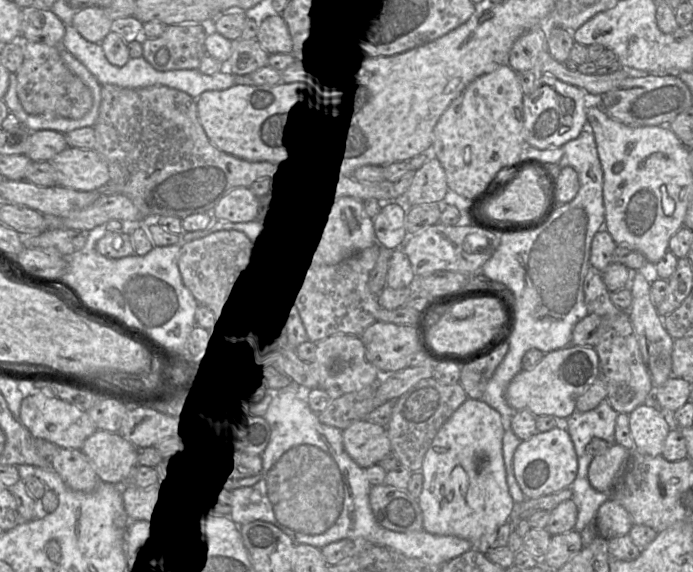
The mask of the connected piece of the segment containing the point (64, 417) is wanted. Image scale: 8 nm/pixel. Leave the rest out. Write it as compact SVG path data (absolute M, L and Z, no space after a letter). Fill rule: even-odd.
M42 393L28 396L20 405L20 422L34 438L42 438L60 448L81 449L85 440L96 430L88 411Z

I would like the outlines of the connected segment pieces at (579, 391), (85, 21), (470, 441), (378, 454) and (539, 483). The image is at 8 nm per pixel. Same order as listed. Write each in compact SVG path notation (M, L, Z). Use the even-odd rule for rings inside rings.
M569 345L545 353L543 359L533 369L521 370L509 383L505 398L514 411L528 410L535 416L552 415L560 419L567 419L576 411L577 399L594 383L600 374L599 356L594 347Z
M97 6L85 8L76 14L72 26L86 40L101 43L111 31L112 20L105 14L104 8Z
M468 398L443 424L426 451L421 468L421 473L423 475L423 487L417 500L423 515L424 531L433 535L450 535L463 538L470 541L474 547L482 536L492 533L498 526L501 526L509 521L509 515L513 509L514 501L508 491L502 452L502 440L507 429L508 426L506 422L503 421L501 415L495 409L482 400L475 400L471 398Z
M367 419L352 423L342 435L345 451L363 469L378 464L391 452L386 427Z
M555 427L522 441L513 456L513 471L526 499L536 499L564 488L571 488L577 475L578 460L568 431Z

